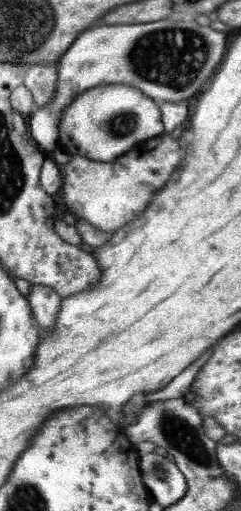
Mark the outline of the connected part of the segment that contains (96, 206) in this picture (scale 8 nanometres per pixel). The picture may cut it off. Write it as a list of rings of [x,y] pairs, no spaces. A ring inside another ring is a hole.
[[[164,133],[134,144],[132,149],[112,162],[93,161],[80,154],[74,154],[70,161],[60,166],[63,177],[61,189],[64,193],[64,203],[77,221],[85,221],[101,231],[114,233],[126,223],[135,221],[144,212],[144,208],[148,206],[146,203],[155,198],[157,191],[164,186],[165,181],[168,181],[172,169],[180,163],[180,159],[182,159],[182,153],[180,153],[180,146],[177,142],[177,134]]]

